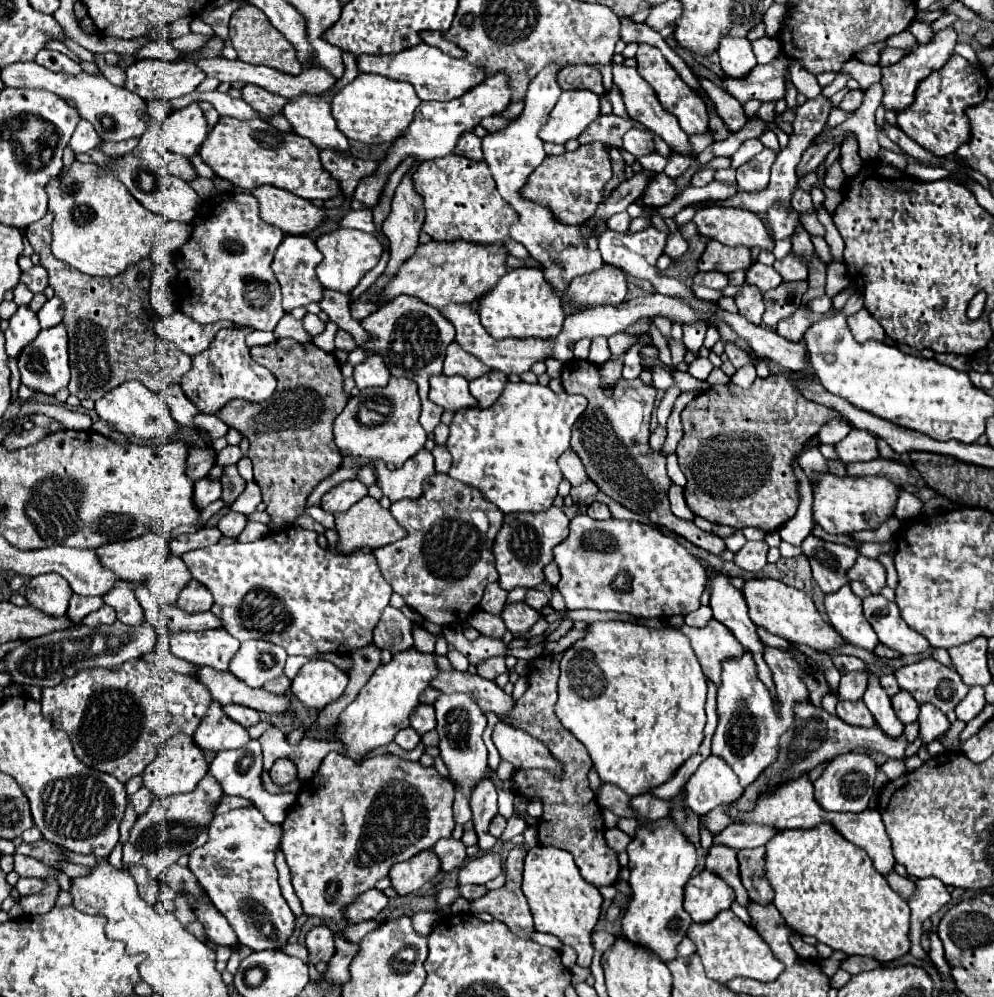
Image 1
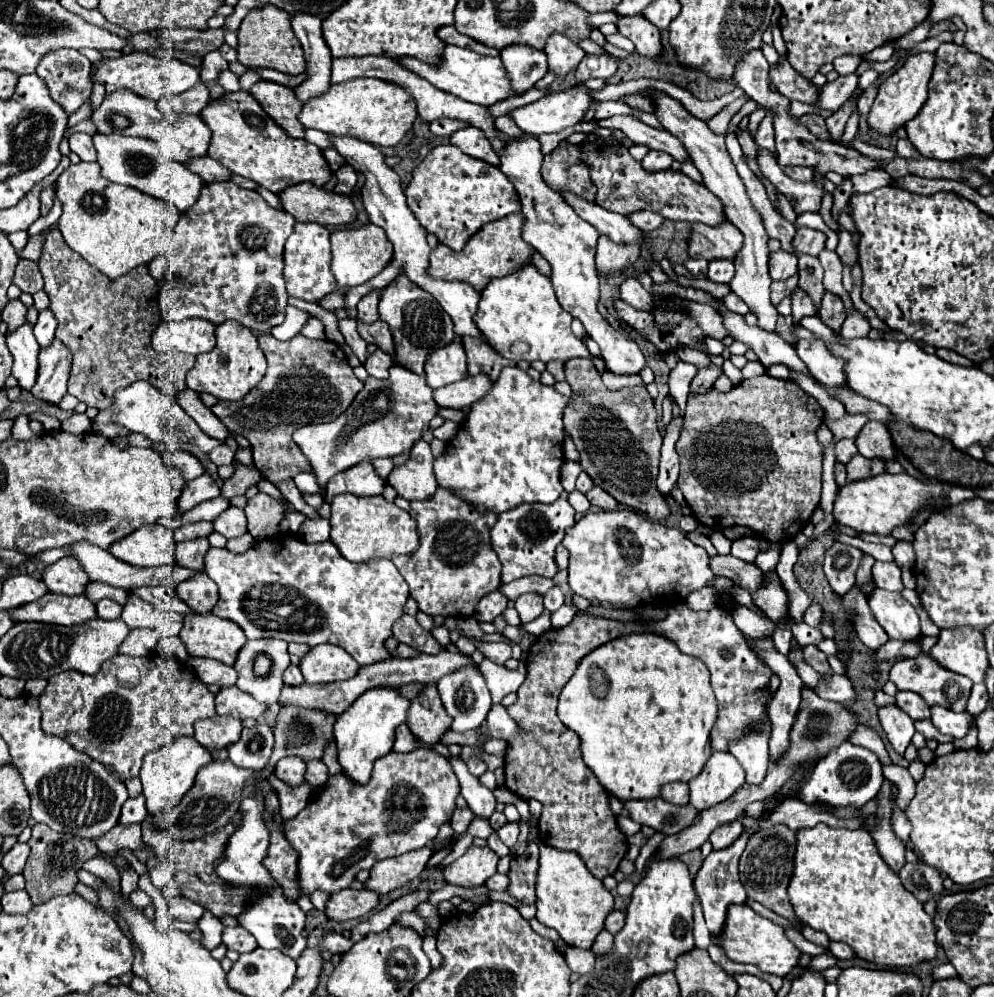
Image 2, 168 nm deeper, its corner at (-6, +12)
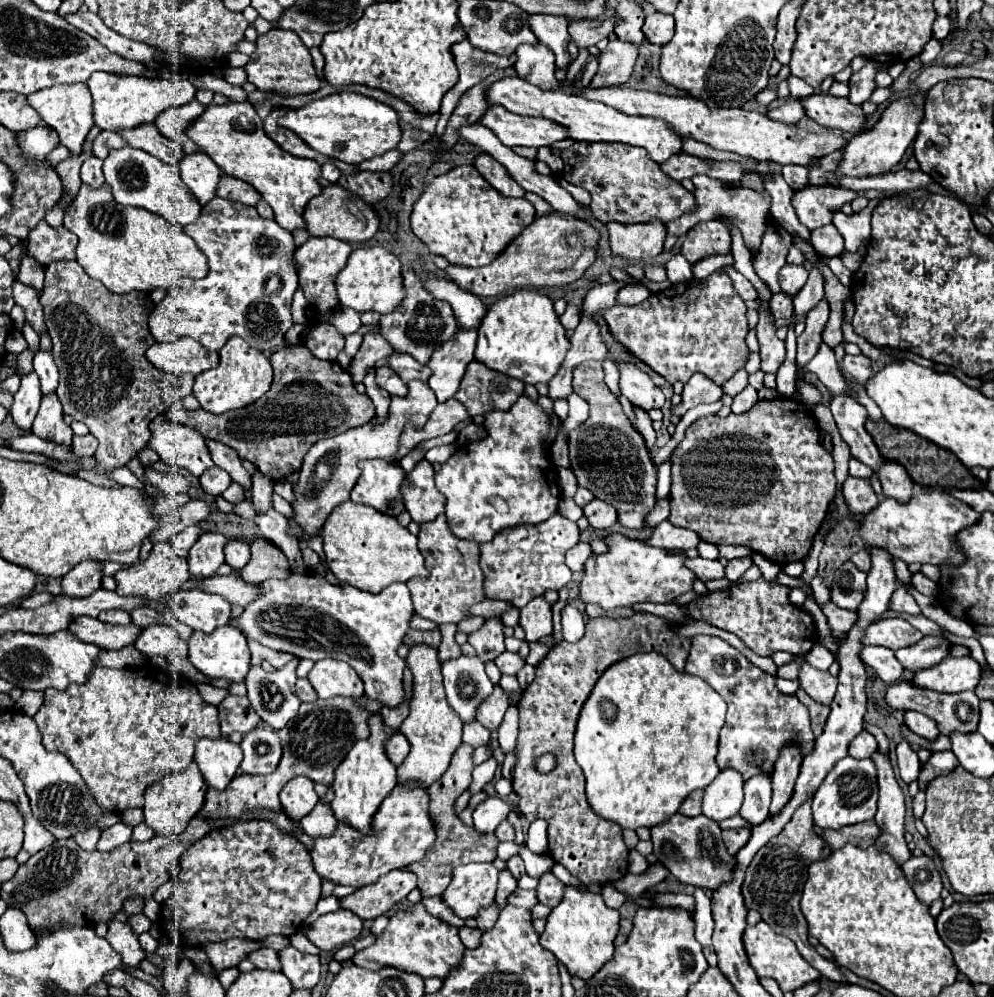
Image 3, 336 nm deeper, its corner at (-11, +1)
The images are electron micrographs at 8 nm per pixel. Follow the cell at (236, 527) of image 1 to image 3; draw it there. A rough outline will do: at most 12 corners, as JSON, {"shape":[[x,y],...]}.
{"shape":[[227,537],[225,561],[243,569],[249,561],[249,543]]}

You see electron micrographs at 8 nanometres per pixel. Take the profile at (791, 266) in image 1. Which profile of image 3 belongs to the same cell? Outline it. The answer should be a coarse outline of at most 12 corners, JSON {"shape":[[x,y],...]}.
{"shape":[[835,225],[811,231],[811,245],[821,257],[841,255],[843,237]]}

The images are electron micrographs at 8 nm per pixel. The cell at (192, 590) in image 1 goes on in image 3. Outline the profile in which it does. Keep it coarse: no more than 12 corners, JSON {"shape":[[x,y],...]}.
{"shape":[[177,591],[169,609],[203,633],[227,625],[225,597]]}

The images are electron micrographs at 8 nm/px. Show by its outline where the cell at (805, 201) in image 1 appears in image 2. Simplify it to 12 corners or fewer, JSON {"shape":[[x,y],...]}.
{"shape":[[802,166],[794,170],[784,170],[784,174],[808,182],[814,178],[812,170],[806,170]]}

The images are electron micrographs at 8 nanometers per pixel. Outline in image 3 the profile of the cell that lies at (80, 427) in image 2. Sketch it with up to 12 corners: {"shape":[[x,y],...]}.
{"shape":[[55,393],[43,395],[33,433],[71,445]]}

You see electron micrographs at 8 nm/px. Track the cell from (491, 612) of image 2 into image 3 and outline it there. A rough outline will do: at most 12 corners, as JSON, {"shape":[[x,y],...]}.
{"shape":[[501,617],[469,635],[483,663],[505,651]]}

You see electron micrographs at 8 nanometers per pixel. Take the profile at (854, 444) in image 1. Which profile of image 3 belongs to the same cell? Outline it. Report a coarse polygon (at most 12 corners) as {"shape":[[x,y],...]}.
{"shape":[[883,463],[875,475],[883,493],[907,501],[915,489],[901,463]]}

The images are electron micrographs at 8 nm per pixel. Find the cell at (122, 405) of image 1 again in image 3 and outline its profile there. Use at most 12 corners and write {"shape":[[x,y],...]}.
{"shape":[[163,415],[149,423],[149,449],[197,477],[213,465],[199,431]]}

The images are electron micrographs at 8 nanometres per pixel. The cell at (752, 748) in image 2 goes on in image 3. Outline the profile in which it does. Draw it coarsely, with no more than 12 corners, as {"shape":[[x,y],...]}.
{"shape":[[759,771],[745,781],[739,815],[759,825],[769,815],[771,779]]}

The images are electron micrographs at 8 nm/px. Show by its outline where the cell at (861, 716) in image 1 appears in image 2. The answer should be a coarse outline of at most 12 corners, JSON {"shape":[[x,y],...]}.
{"shape":[[822,674],[814,688],[820,698],[856,702],[852,682],[844,674]]}

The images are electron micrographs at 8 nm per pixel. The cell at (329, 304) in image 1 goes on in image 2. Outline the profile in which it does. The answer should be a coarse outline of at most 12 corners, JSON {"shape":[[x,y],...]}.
{"shape":[[386,322],[358,324],[358,334],[386,354],[394,354],[394,340]]}

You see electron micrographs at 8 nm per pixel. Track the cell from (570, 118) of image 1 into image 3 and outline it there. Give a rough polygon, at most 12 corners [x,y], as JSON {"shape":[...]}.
{"shape":[[487,109],[481,123],[503,145],[543,147],[569,129],[545,117]]}

